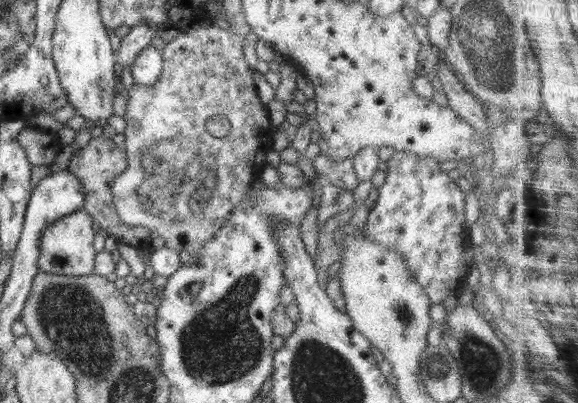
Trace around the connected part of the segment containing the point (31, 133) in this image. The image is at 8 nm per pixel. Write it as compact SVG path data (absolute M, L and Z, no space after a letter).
M30 123L21 128L17 140L21 143L28 161L35 166L52 164L62 147L57 133L36 128Z

